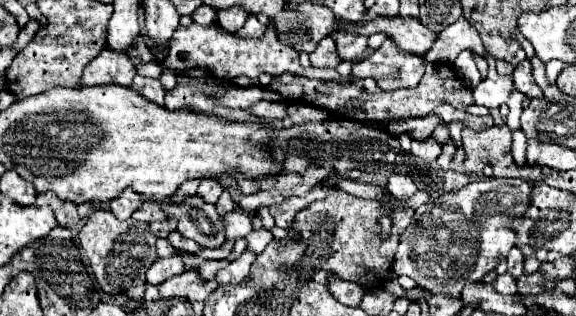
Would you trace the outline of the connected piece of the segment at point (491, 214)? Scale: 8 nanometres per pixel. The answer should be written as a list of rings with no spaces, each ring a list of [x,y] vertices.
[[[487,178],[419,206],[397,248],[393,270],[413,278],[417,286],[435,296],[457,298],[461,290],[447,290],[447,282],[481,280],[515,246],[517,234],[511,224],[527,212],[531,192],[533,184],[527,180]]]

